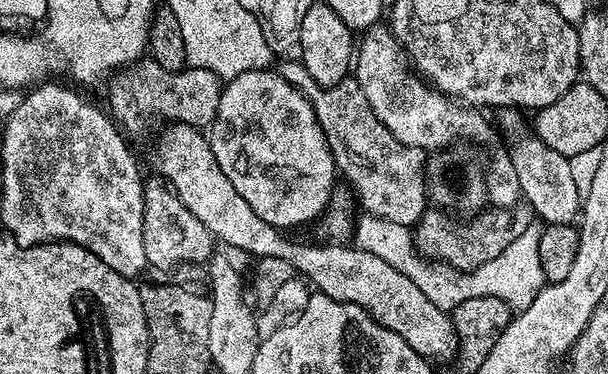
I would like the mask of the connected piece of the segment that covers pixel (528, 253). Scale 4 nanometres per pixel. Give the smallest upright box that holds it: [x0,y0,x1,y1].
[353,213,545,311]

